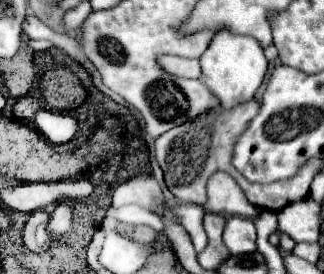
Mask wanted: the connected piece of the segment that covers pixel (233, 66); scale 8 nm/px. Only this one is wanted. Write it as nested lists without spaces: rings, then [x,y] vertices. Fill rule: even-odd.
[[[218,32],[212,38],[208,50],[200,58],[200,66],[202,66],[200,82],[220,100],[222,108],[226,110],[254,98],[268,70],[268,62],[264,58],[260,44],[250,36],[234,36],[230,32]]]

